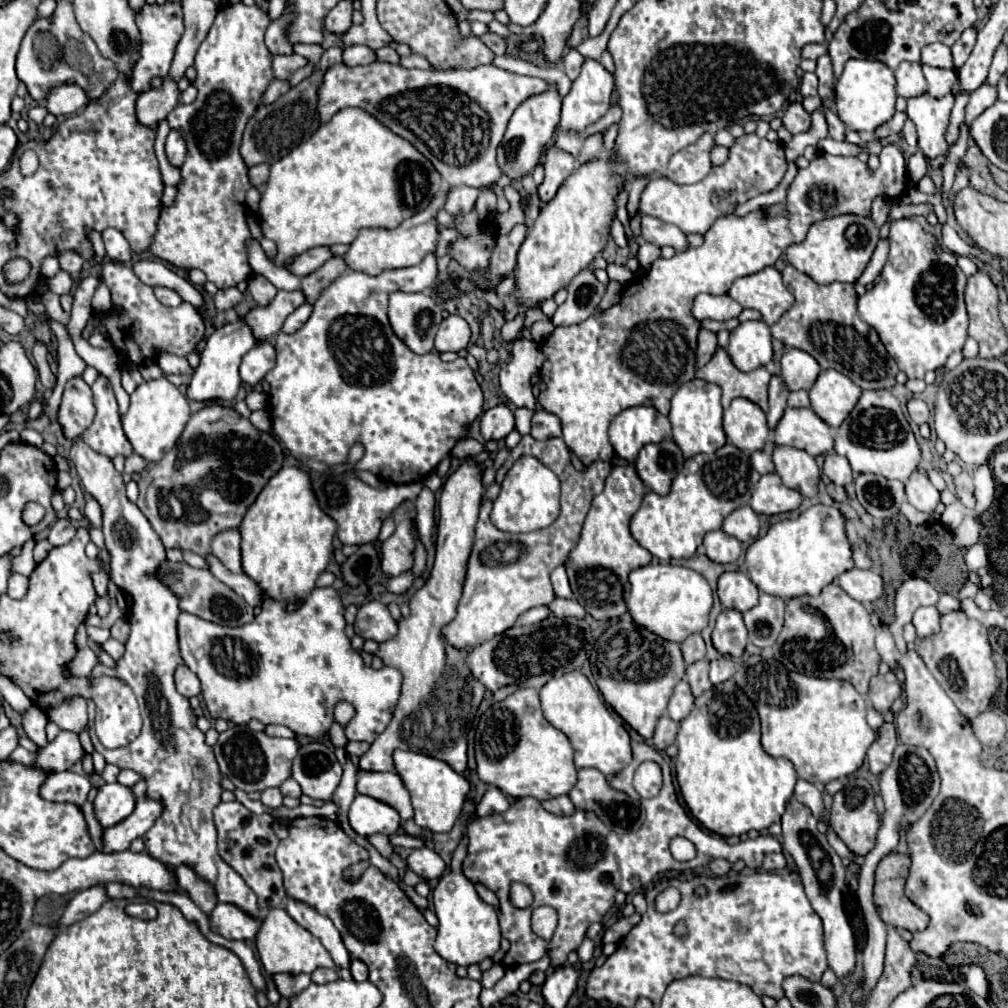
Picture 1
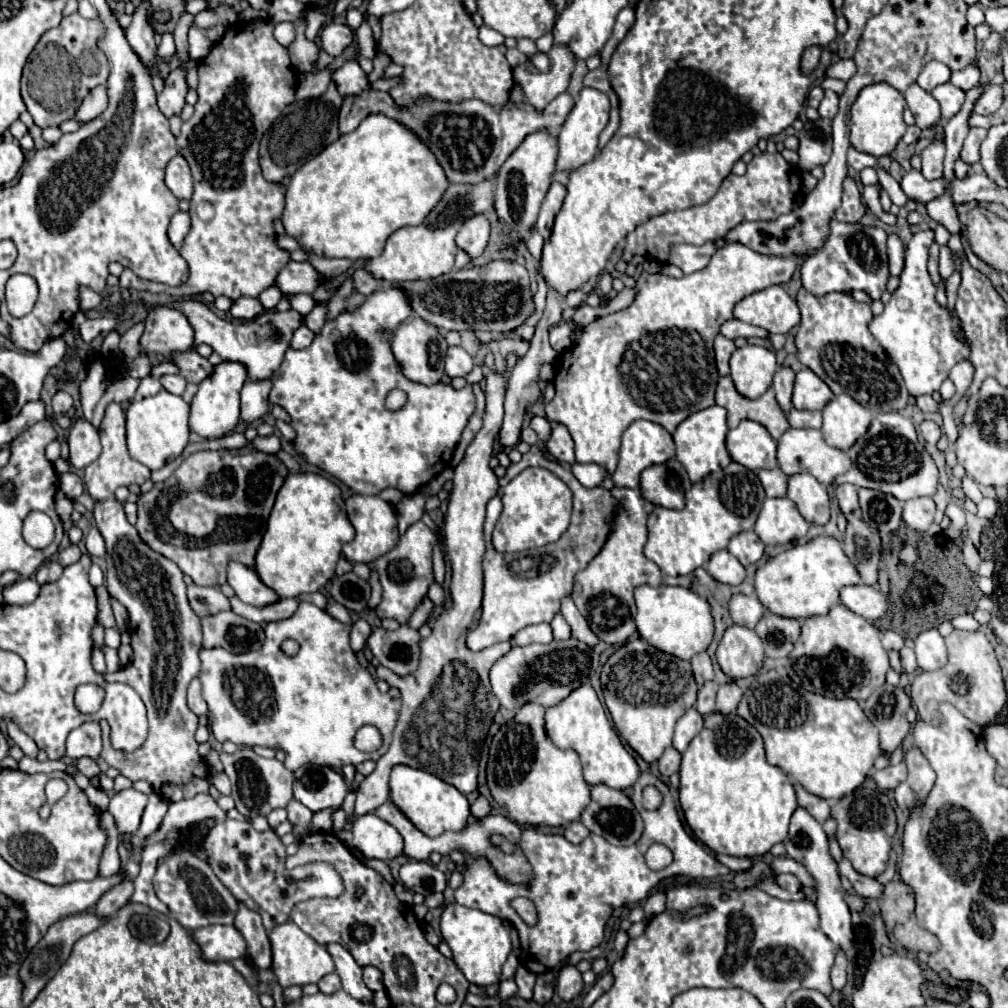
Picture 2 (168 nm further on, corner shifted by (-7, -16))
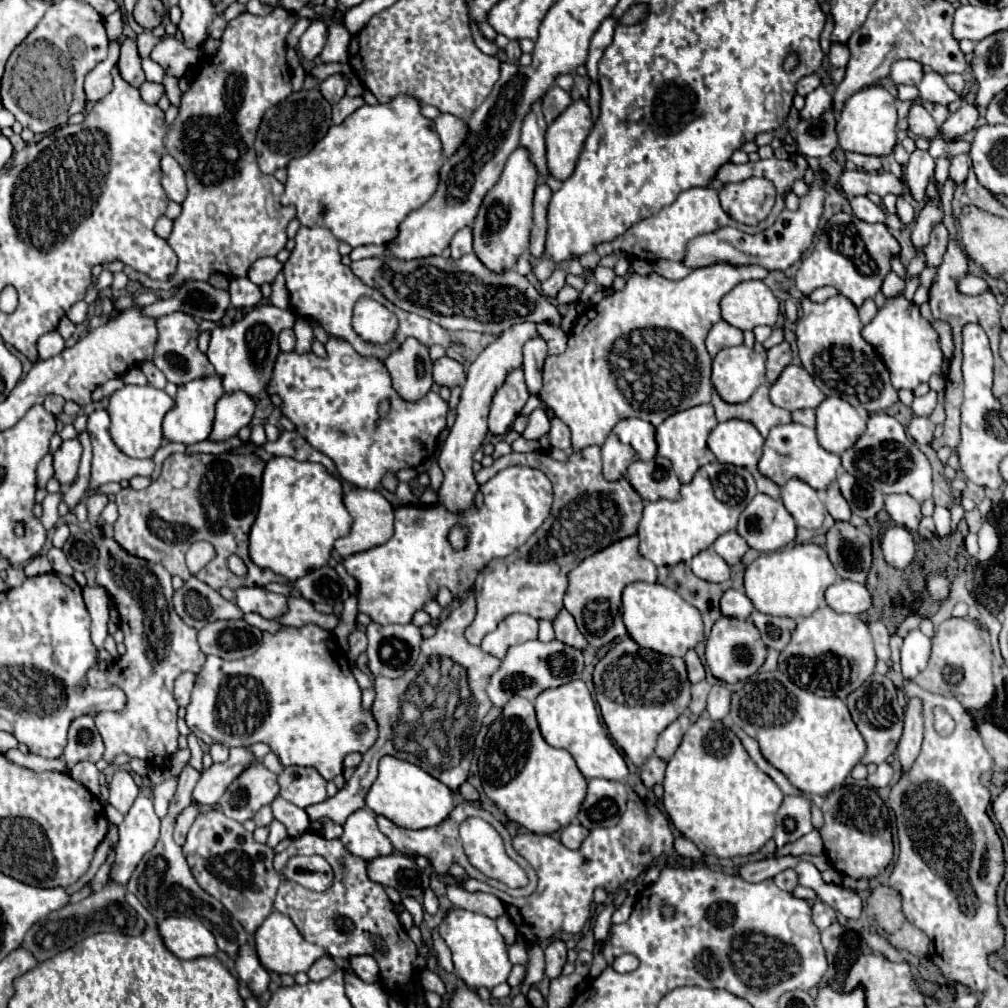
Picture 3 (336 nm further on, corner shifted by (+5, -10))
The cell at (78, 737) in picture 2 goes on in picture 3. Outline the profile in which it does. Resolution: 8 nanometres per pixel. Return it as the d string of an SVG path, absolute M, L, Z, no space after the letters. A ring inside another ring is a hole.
M90 716L76 718L68 730L64 760L70 766L74 766L76 762L82 762L82 760L98 762L102 754L104 754L104 742L100 738L100 732L94 726L94 718Z

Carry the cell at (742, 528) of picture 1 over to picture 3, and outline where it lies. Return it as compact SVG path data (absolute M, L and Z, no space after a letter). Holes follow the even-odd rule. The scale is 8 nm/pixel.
M726 532L726 534L716 538L712 548L728 562L728 566L732 566L732 564L738 564L742 560L744 552L748 550L748 544L736 532Z

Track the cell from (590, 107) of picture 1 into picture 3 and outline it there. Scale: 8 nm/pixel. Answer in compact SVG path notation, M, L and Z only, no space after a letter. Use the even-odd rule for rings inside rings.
M584 100L572 102L546 130L546 158L550 174L564 182L572 176L576 160L592 130L590 108Z

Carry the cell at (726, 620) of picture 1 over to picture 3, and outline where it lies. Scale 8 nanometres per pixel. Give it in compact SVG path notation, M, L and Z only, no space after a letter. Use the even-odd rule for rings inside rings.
M722 616L712 626L712 632L706 640L706 664L718 680L728 682L728 684L746 680L758 672L758 668L764 664L764 660L766 660L766 646L764 646L764 642L760 642L760 632L756 630L756 626L752 622Z

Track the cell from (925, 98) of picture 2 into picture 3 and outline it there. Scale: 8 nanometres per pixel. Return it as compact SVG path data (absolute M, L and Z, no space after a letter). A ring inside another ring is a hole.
M912 106L910 114L908 114L908 124L910 124L910 132L916 136L926 138L928 142L932 142L938 136L938 126L934 122L934 118L922 108L922 106Z

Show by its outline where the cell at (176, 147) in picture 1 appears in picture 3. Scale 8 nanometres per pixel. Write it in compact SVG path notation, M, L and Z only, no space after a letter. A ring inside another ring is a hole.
M170 154L162 156L162 186L164 186L170 200L174 200L178 204L184 202L184 198L188 194L184 170Z

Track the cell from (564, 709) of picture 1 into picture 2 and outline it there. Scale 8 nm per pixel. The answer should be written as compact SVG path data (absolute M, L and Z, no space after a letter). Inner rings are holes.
M582 684L560 704L546 710L546 732L558 748L572 748L578 752L584 766L584 780L590 786L606 784L616 790L628 790L640 776L634 756L620 742L620 736L610 724L606 710L590 684Z

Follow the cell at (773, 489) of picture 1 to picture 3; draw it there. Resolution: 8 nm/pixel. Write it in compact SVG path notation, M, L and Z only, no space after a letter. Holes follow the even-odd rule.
M756 494L740 514L736 532L760 552L774 552L794 542L796 522L780 500Z

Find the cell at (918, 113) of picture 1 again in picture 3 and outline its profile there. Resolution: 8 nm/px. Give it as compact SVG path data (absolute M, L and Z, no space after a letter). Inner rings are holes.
M914 150L910 154L908 166L906 166L906 184L914 200L924 202L926 186L934 176L934 166L936 166L934 158L928 154L928 150Z

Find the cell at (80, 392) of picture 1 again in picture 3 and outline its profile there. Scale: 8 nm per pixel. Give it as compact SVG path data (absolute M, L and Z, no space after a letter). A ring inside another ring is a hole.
M76 438L64 440L60 450L54 452L54 478L62 486L70 486L76 480L80 456L82 456L82 446Z

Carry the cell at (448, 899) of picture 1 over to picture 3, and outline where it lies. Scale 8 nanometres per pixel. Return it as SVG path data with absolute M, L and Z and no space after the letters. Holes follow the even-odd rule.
M452 908L444 922L438 926L440 936L452 950L452 962L454 962L454 972L460 976L466 986L470 988L494 988L502 982L506 982L512 964L508 960L508 946L502 938L502 934L496 930L496 922L484 914L468 912L462 908Z

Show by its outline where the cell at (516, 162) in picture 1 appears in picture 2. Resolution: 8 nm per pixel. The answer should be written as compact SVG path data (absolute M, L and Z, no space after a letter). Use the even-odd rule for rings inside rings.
M536 130L524 138L524 142L512 152L512 156L508 156L496 174L496 212L498 218L510 226L510 232L516 234L516 238L524 238L538 218L540 204L552 182L556 154L556 134L550 130Z

